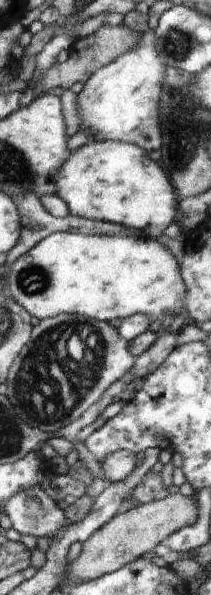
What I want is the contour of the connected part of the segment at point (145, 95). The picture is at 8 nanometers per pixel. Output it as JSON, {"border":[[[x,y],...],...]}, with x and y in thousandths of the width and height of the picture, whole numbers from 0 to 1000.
{"border":[[[697,49],[668,57],[659,76],[559,96],[536,106],[517,106],[479,116],[460,116],[431,129],[398,139],[389,153],[365,160],[365,183],[389,203],[374,215],[412,222],[450,237],[545,235],[616,240],[687,250],[706,264],[754,274],[763,267],[763,224],[754,213],[763,207],[744,200],[744,173],[754,173],[754,156],[763,143],[782,136],[787,109],[773,109],[744,82],[735,82],[735,57],[725,49]]]}

